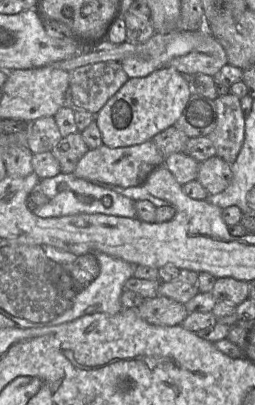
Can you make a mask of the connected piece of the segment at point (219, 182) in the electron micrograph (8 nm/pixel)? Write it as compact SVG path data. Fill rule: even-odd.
M215 155L200 163L196 180L209 195L221 193L232 180L231 165Z

